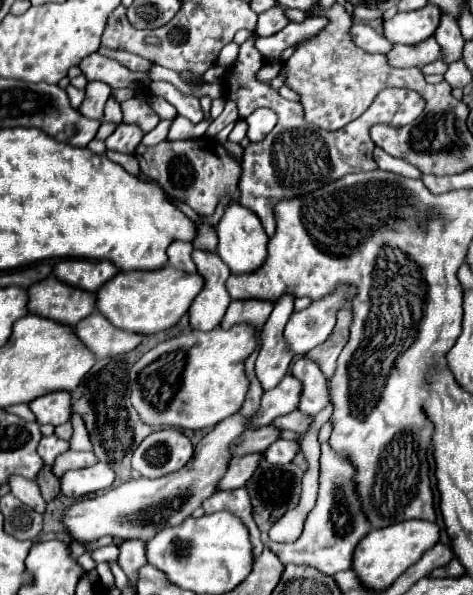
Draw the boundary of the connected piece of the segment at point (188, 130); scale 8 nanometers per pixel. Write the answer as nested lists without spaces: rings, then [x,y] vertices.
[[[178,115],[178,117],[172,121],[168,139],[176,141],[176,139],[194,139],[194,137],[202,137],[202,135],[206,133],[206,129],[208,129],[210,123],[212,123],[212,119],[202,121],[202,123],[198,123],[198,125],[192,125],[192,123],[188,123],[184,117]]]

